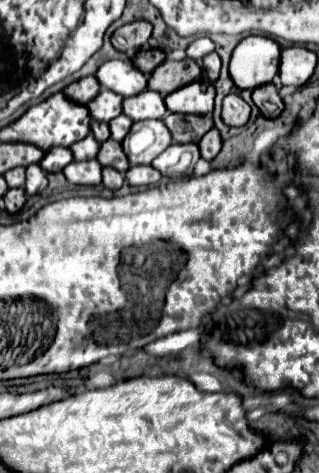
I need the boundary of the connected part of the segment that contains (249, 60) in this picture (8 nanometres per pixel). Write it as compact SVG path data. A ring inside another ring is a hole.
M248 36L232 52L230 78L240 90L254 90L278 74L280 46L268 36Z

